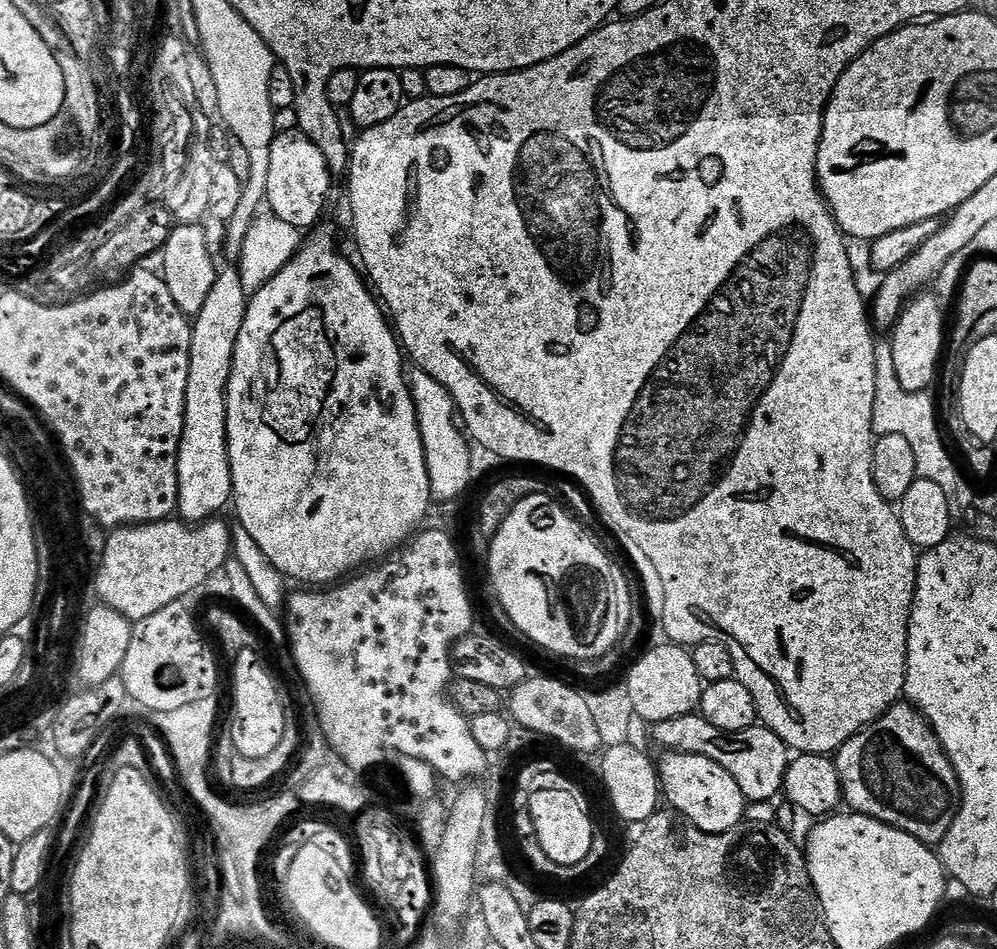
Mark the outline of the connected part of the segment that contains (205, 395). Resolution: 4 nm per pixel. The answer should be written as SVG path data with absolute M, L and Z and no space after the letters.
M235 267L219 273L206 298L206 306L194 317L192 341L190 342L190 374L186 382L186 402L184 403L184 429L178 450L178 509L179 519L195 526L221 515L224 507L229 507L232 499L232 471L228 457L228 383L232 373L232 359L242 330L244 315L248 309L249 293L244 291L242 278Z

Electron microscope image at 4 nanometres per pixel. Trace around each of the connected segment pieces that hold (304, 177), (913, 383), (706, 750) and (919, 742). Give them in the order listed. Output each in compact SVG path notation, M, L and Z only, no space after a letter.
M277 131L270 146L266 204L271 215L282 218L282 222L290 222L290 226L301 230L312 230L321 223L320 215L324 212L324 203L328 200L334 177L326 166L326 158L322 158L322 150L318 150L318 146L314 146L304 132L291 131Z
M920 294L907 301L890 332L894 350L894 370L898 370L898 382L911 392L928 392L936 380L940 368L940 355L944 352L944 308L936 296Z
M693 714L670 718L655 725L654 732L657 742L668 752L699 754L718 762L718 766L738 782L745 801L772 800L781 795L790 763L790 749L768 728L757 726L741 732L723 732L704 716Z
M897 702L887 708L872 724L850 738L835 753L836 769L840 772L840 783L844 785L844 800L853 813L869 816L901 828L923 844L938 846L954 826L954 818L960 812L962 793L960 778L952 765L952 759L944 753L936 731L929 724L919 707L908 702Z

